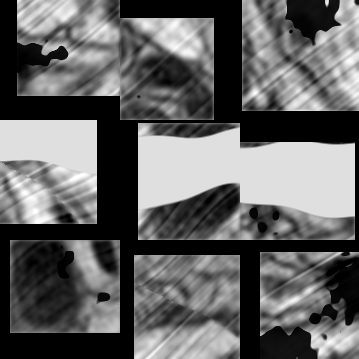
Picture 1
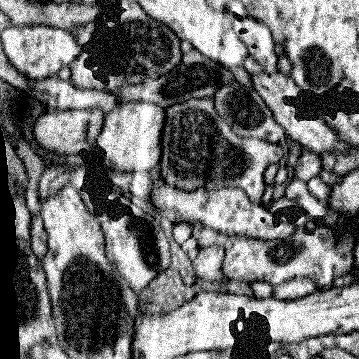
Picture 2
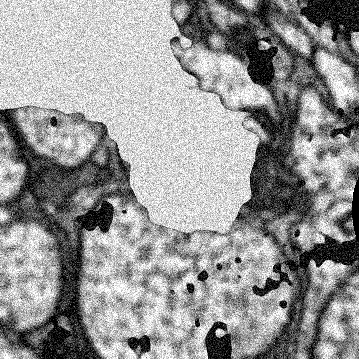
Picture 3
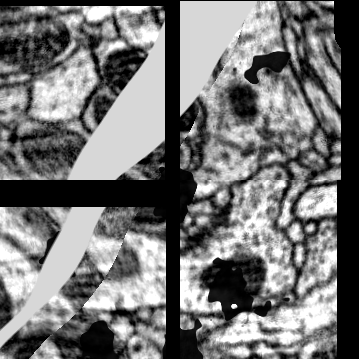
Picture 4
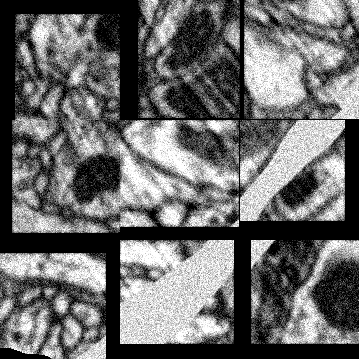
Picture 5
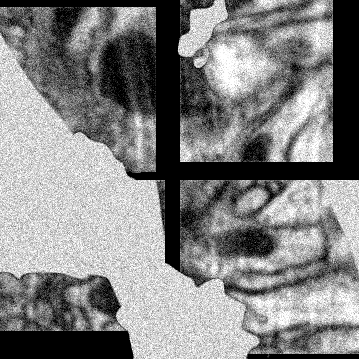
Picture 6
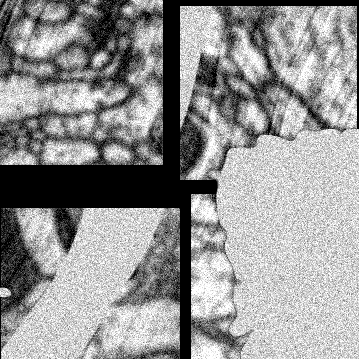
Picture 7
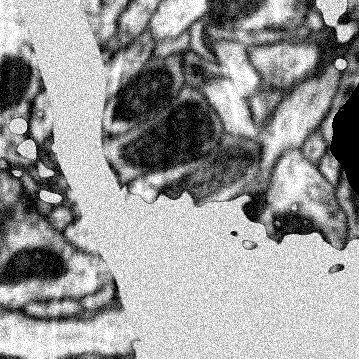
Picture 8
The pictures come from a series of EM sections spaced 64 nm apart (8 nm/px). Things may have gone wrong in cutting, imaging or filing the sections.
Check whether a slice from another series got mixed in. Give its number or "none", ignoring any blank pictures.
3

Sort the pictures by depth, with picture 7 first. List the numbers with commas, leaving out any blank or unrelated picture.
7, 1, 2, 6, 8, 5, 4

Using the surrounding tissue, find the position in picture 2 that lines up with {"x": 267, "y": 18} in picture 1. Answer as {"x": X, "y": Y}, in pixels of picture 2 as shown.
{"x": 280, "y": 53}

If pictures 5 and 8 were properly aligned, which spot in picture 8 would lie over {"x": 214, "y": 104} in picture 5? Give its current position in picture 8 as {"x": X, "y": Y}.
{"x": 163, "y": 143}

